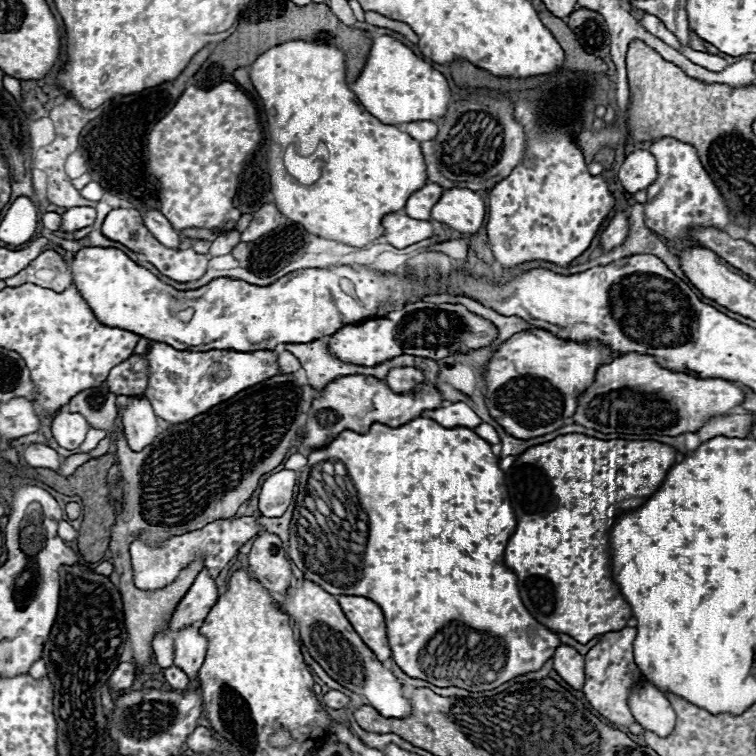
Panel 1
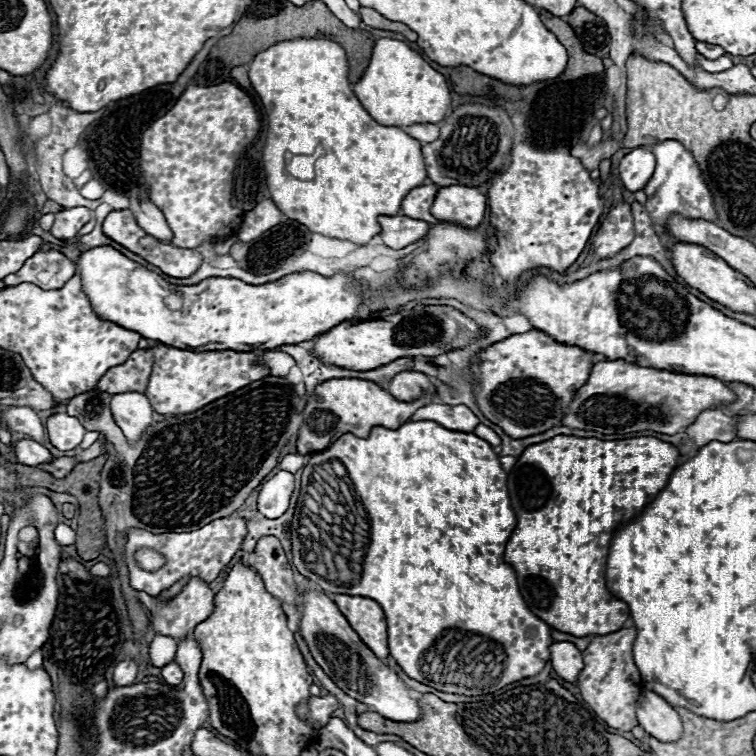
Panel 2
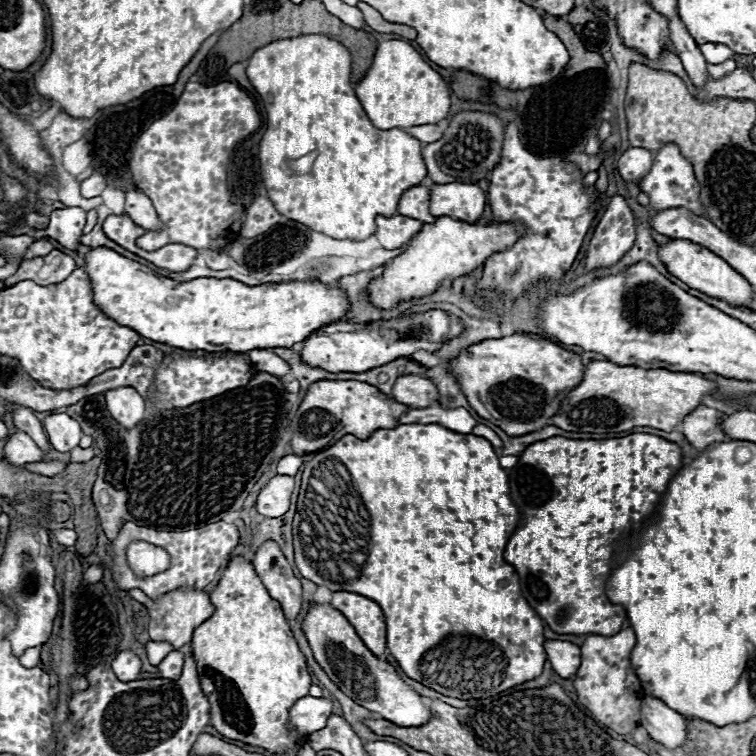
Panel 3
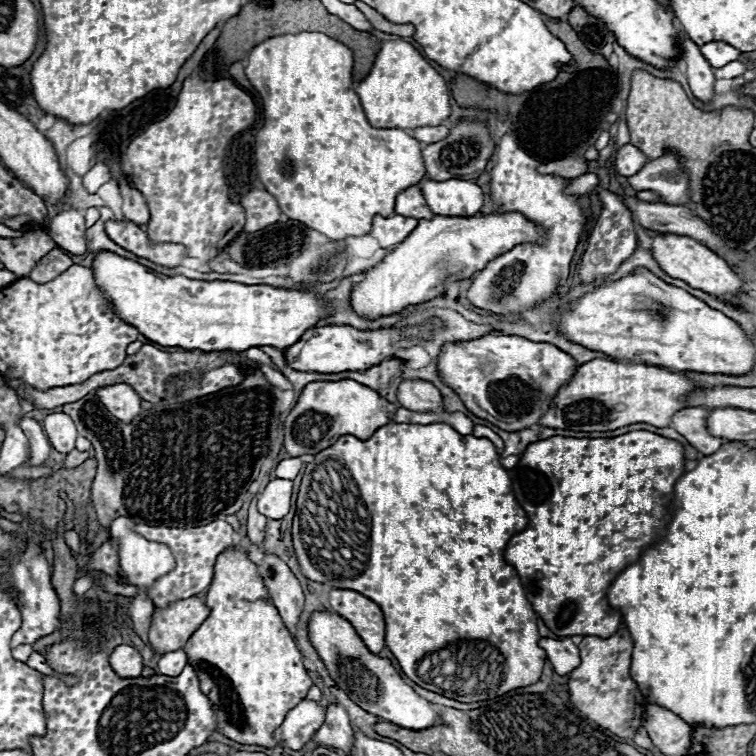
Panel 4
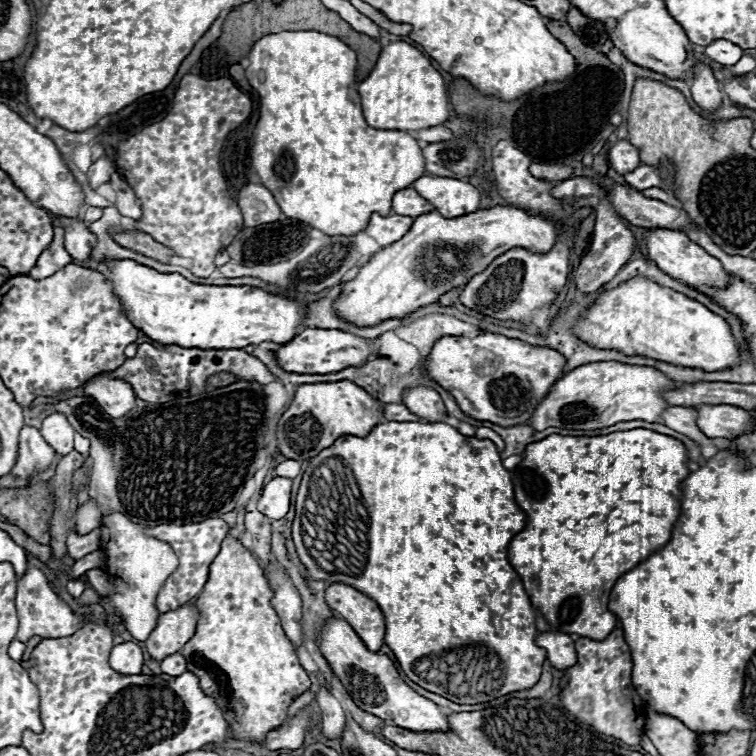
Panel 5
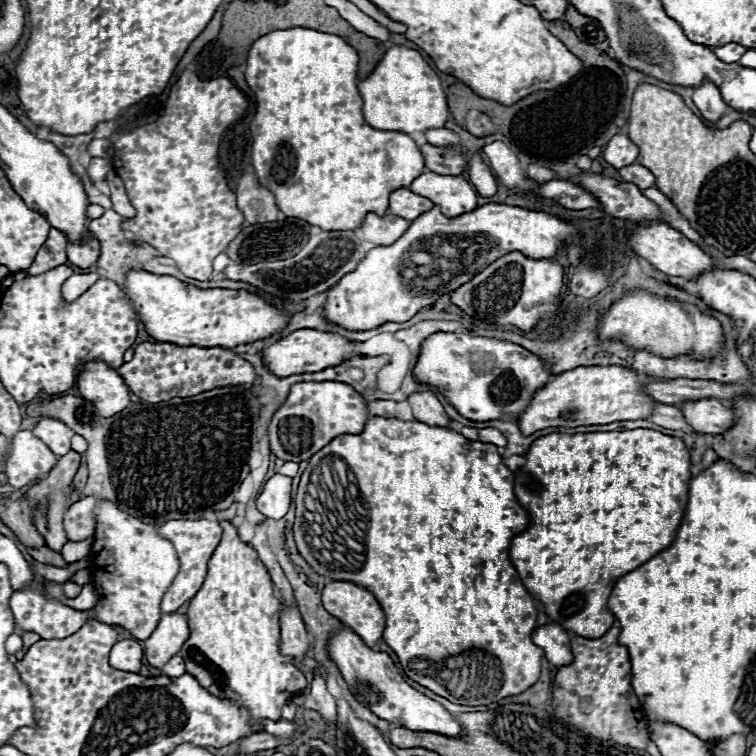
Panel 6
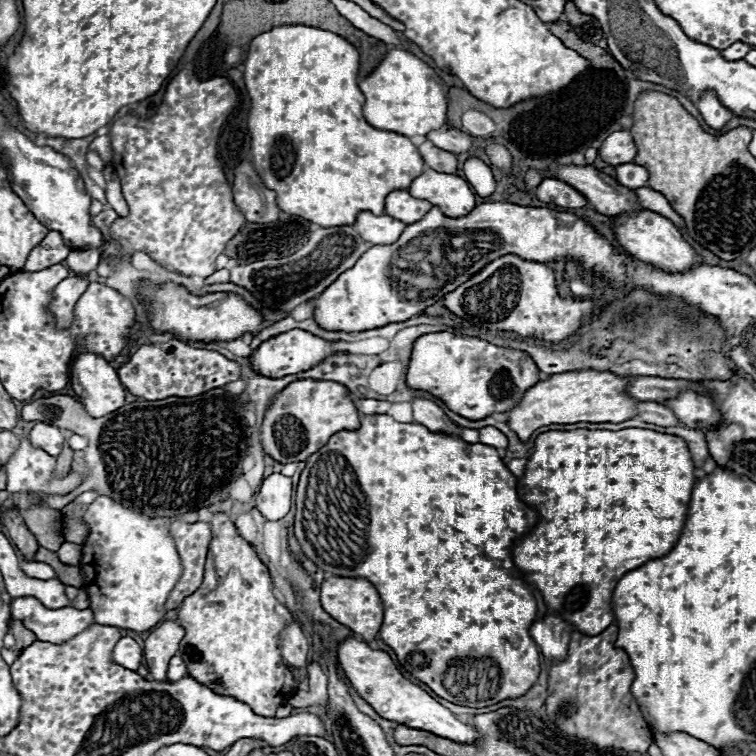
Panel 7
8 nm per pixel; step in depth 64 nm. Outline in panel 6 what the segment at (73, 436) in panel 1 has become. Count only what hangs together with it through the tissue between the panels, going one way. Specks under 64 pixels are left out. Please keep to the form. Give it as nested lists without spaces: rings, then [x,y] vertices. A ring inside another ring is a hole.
[[[42,418],[38,422],[38,426],[34,428],[36,436],[40,440],[44,440],[44,444],[48,444],[48,448],[52,448],[52,452],[56,456],[64,456],[70,452],[70,440],[74,436],[74,432],[62,422],[62,420],[56,420],[56,418]]]

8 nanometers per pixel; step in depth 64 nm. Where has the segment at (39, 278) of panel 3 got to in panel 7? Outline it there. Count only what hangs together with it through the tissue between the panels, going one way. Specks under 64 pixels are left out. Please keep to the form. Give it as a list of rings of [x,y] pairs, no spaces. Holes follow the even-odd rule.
[[[48,232],[48,236],[30,252],[24,270],[26,272],[38,272],[44,268],[50,268],[52,264],[64,262],[64,256],[68,256],[70,248],[64,244],[60,232]]]

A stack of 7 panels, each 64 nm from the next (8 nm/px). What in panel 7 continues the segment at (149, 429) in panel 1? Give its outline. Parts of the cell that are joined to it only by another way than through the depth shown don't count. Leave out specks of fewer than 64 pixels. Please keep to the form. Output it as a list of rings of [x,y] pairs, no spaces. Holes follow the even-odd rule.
[[[80,354],[72,362],[72,388],[76,398],[96,418],[116,412],[126,404],[126,388],[118,372],[102,356]]]

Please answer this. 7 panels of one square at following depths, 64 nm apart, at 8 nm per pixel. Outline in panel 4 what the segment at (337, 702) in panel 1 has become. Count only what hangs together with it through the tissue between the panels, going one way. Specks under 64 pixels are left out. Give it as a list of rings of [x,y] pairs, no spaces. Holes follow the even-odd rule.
[[[300,700],[298,706],[294,706],[288,714],[284,724],[278,728],[276,738],[282,738],[280,746],[300,750],[312,734],[324,724],[326,718],[326,706],[314,700]]]

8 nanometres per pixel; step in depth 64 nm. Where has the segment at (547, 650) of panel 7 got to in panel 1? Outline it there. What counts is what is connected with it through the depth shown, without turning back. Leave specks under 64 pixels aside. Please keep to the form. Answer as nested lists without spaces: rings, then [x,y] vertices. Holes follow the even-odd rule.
[[[560,646],[554,654],[554,670],[568,682],[572,688],[580,690],[584,686],[584,656],[578,654],[572,646]]]

